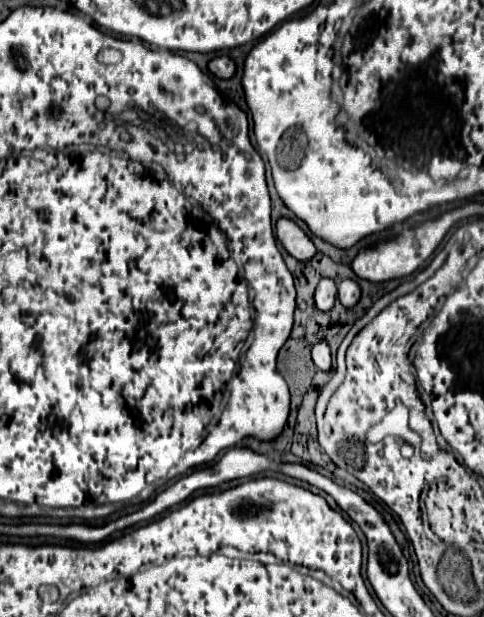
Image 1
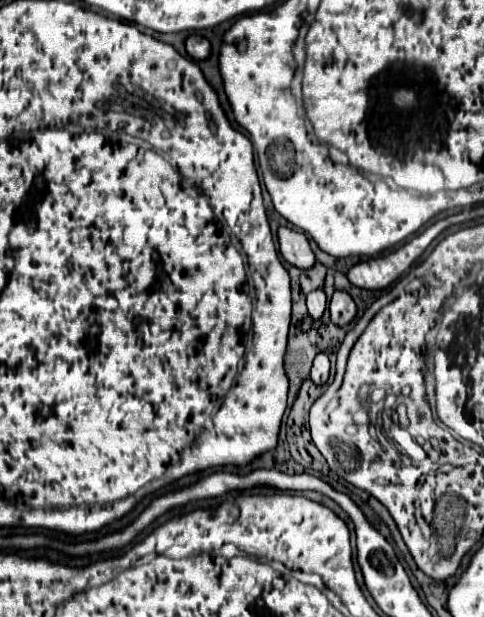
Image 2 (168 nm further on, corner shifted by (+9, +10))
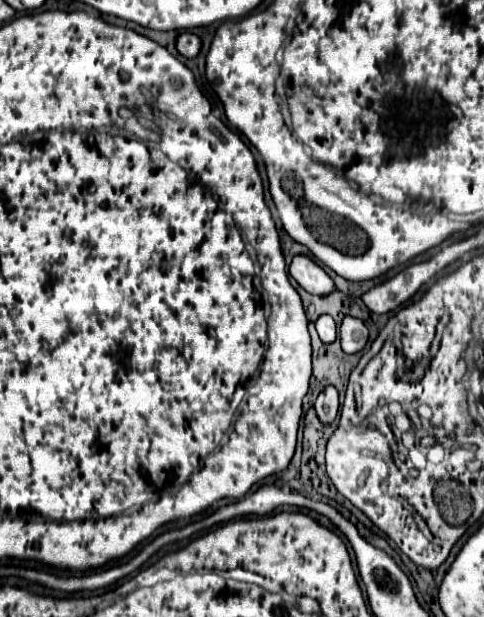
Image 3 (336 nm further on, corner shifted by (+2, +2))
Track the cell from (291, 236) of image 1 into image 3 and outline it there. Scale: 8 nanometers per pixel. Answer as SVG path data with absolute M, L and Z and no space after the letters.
M305 254L293 256L289 272L299 282L299 286L305 288L311 294L325 296L325 294L329 294L329 292L335 290L335 284L329 278L329 274L313 258L309 258Z

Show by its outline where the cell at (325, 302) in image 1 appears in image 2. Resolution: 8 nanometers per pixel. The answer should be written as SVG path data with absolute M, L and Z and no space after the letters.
M316 290L316 292L310 292L308 294L308 314L314 318L314 320L320 320L324 310L326 310L326 294L322 290Z

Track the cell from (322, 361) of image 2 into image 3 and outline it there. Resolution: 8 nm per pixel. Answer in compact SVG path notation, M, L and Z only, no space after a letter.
M327 386L315 400L315 410L321 418L321 422L333 422L339 410L339 394L335 386Z

